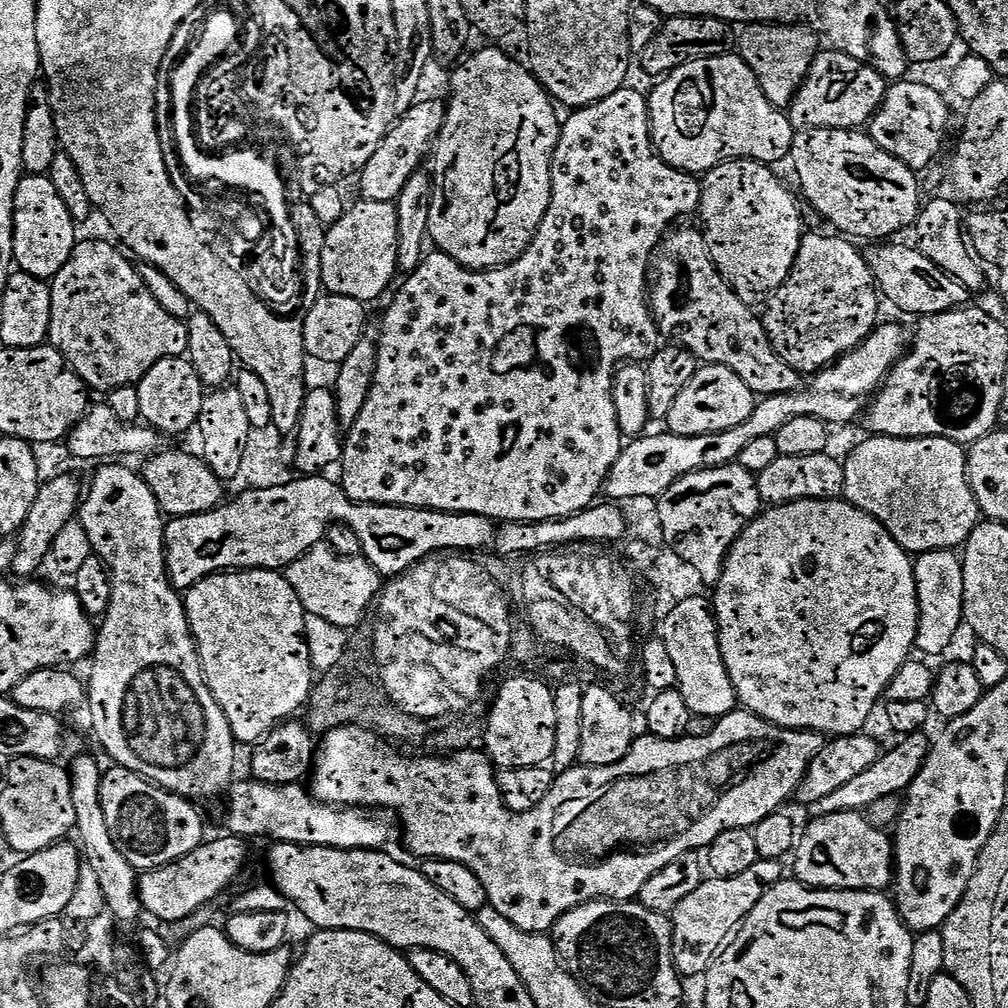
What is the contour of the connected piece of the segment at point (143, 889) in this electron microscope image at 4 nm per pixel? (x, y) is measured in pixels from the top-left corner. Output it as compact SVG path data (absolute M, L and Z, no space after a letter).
M223 834L217 840L209 839L186 854L186 858L175 860L161 868L145 871L138 880L138 891L143 911L157 916L160 922L181 920L194 914L199 908L211 905L215 896L220 896L236 880L236 875L244 868L248 848L243 839L231 834Z

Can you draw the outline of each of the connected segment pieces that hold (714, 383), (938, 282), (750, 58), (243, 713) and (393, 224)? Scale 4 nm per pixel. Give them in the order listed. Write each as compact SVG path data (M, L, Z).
M706 364L697 367L694 378L686 382L686 390L674 398L674 406L666 421L667 431L674 436L705 436L722 430L730 430L734 426L742 426L756 409L757 397L730 370L721 364Z
M880 242L863 249L864 260L870 266L877 289L887 303L889 300L894 307L909 312L913 318L942 314L969 303L970 289L946 274L946 270L934 266L934 262L930 262L930 258L926 258L919 247L892 243L896 242Z
M753 24L743 29L738 40L738 55L754 70L762 86L762 94L770 98L775 108L787 109L792 99L800 91L808 77L813 62L816 61L818 45L816 36L810 29L795 24Z
M266 568L218 572L215 576L208 576L204 580L199 580L193 588L187 589L183 602L188 615L188 625L192 631L192 636L196 640L196 649L200 655L204 680L208 683L208 689L214 694L218 706L226 714L226 722L230 722L232 737L235 738L237 745L244 746L244 744L248 744L247 746L255 746L259 744L276 727L278 722L295 717L299 713L296 711L299 708L301 711L307 705L308 698L311 696L314 687L314 669L310 658L310 650L308 649L308 641L304 639L304 618L306 613L298 594L294 594L287 575Z
M365 199L359 203L325 231L320 279L331 295L369 302L378 299L398 276L398 214L395 203Z

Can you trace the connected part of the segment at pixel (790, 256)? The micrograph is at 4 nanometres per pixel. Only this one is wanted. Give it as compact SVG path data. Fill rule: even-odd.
M729 162L711 168L702 180L698 212L704 215L708 252L722 279L749 306L763 305L782 286L782 282L786 282L798 254L800 238L806 232L805 221L802 216L800 220L800 208L791 190L772 172L775 171L767 164Z

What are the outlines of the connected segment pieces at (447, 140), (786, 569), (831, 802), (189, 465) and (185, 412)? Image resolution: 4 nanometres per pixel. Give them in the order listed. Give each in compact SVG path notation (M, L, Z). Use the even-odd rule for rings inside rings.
M484 48L481 52L476 52L472 57L470 56L456 68L461 67L452 76L452 104L450 100L447 105L448 118L444 123L443 130L440 131L440 139L434 145L436 172L434 171L432 176L432 205L430 206L428 235L431 243L436 243L433 245L439 251L445 252L450 258L457 260L463 268L495 270L507 264L513 264L527 250L538 230L538 226L542 222L542 218L546 214L548 203L552 197L552 159L560 141L562 120L561 117L556 117L558 108L552 96L525 65L523 68L518 61L511 60L500 48Z
M799 500L793 504L777 504L761 511L745 528L744 533L732 544L724 559L722 578L714 586L716 597L710 603L716 613L718 638L722 650L722 662L730 674L730 682L736 691L737 701L747 711L776 724L782 730L819 732L828 738L854 736L865 731L864 723L872 716L876 703L887 693L894 674L913 655L918 630L918 598L914 582L913 557L870 514L849 504L847 500Z
M915 732L913 736L905 736L899 741L897 748L885 751L870 766L870 770L862 770L858 778L853 778L851 782L846 782L839 790L834 790L830 798L822 798L819 802L810 805L810 812L813 817L829 816L839 812L864 812L871 804L876 804L879 800L888 800L891 796L907 793L908 788L916 781L916 776L922 770L922 766L928 761L930 751L930 740L927 740L924 732Z
M161 450L147 457L145 464L148 465L142 468L143 478L150 486L160 511L165 517L202 514L225 503L225 481L218 479L214 470L210 470L210 466L199 455L191 456L188 452Z
M173 358L158 362L141 378L138 385L140 420L149 428L168 436L180 436L197 427L206 395L204 384L187 359Z

